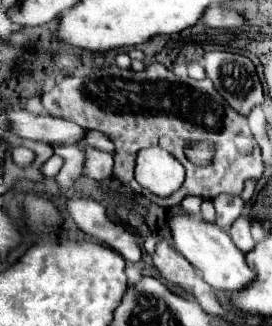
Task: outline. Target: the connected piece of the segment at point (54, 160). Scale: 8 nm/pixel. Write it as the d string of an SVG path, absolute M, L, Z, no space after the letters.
M51 156L47 160L47 164L43 164L43 174L47 174L47 178L57 176L59 170L61 170L61 166L63 166L63 158L61 156Z

